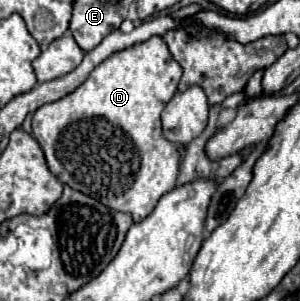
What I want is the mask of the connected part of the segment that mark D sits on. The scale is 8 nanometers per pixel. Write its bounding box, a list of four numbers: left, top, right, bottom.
[33,36,181,222]

